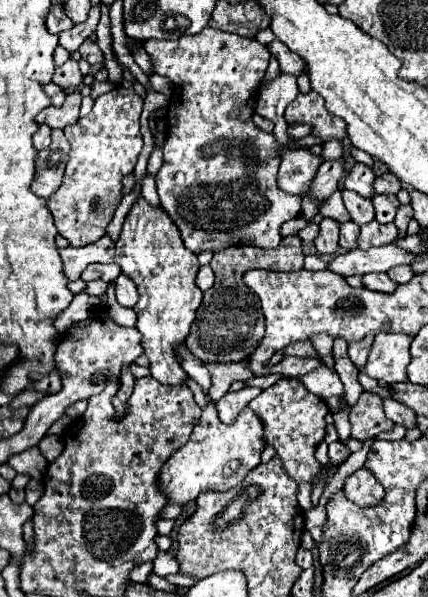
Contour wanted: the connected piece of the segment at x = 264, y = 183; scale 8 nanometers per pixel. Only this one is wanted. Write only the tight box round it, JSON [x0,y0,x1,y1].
[144,28,302,254]

